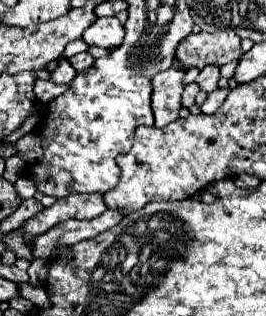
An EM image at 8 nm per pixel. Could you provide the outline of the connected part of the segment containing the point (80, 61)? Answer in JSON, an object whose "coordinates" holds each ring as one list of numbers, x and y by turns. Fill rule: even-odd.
{"coordinates":[[79,53,79,55,75,55,75,57,67,59,67,61,73,65,75,71,85,71,85,69,89,69,89,65,93,65,95,59,89,53]]}

